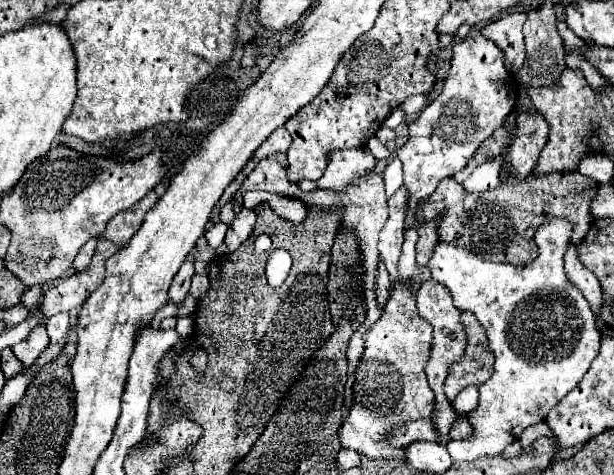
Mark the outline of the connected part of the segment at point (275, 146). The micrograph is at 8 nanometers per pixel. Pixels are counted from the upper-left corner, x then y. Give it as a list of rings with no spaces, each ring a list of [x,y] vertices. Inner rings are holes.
[[[278,128],[276,132],[272,132],[272,136],[268,136],[268,140],[258,148],[256,156],[252,156],[252,162],[260,162],[266,156],[272,154],[286,154],[288,148],[292,144],[292,136],[288,134],[286,128]]]

